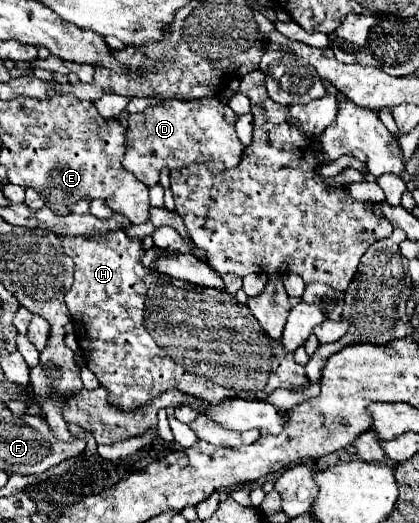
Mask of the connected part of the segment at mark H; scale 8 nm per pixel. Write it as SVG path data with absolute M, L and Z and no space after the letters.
M115 229L95 235L63 235L61 241L67 255L75 261L75 283L65 295L75 335L85 353L87 367L109 391L113 405L137 409L171 387L207 403L217 403L225 387L253 395L261 393L259 397L263 397L279 387L293 389L309 383L305 367L293 359L293 353L287 353L281 341L263 333L249 307L233 295L217 289L201 289L183 279L147 269L141 263L145 255L141 239L129 237L123 229Z

